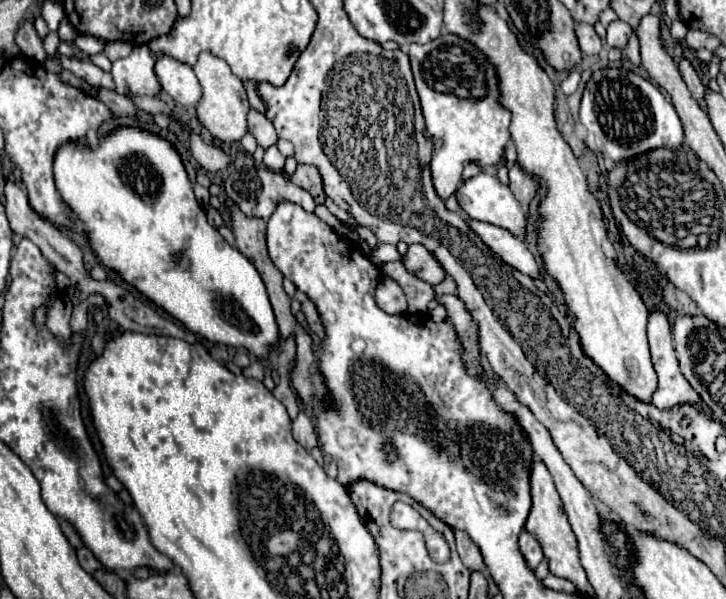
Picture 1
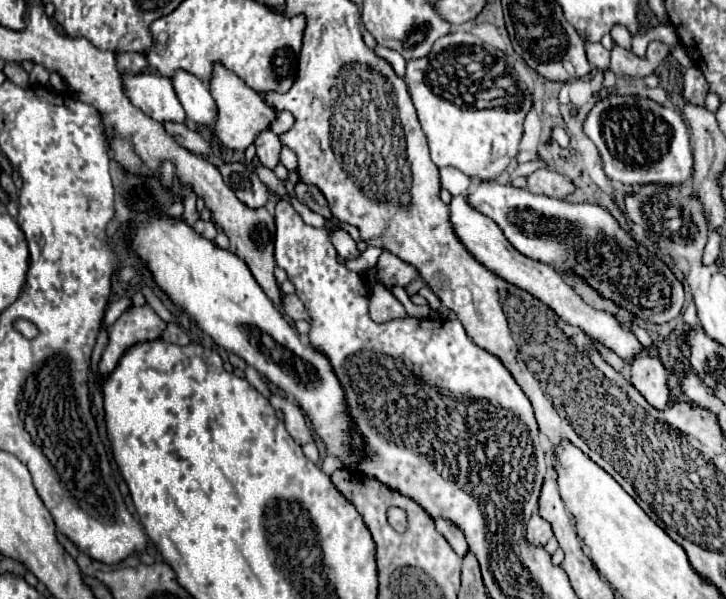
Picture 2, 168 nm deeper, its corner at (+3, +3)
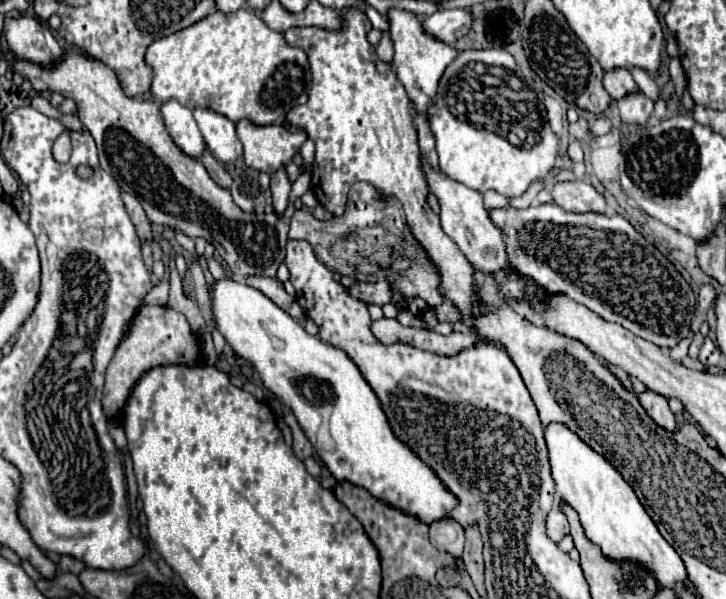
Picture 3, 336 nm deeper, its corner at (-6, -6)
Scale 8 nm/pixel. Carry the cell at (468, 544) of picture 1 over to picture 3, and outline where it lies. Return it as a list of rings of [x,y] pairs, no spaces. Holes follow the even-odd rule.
[[[447,518],[447,520],[437,520],[429,526],[429,540],[437,550],[449,552],[453,558],[459,558],[463,552],[465,534],[455,520]]]

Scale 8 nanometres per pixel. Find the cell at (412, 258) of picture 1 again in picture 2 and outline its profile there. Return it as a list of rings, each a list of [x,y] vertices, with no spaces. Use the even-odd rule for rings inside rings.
[[[384,251],[376,263],[378,267],[378,279],[390,289],[392,285],[410,285],[418,273],[416,269],[412,269],[412,265],[408,265],[406,261],[400,261],[400,257],[396,257],[390,251]]]

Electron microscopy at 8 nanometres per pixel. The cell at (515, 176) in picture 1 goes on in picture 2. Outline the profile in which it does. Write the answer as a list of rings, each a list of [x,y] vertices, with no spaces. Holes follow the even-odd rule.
[[[538,169],[538,171],[534,171],[532,175],[526,177],[526,189],[530,193],[560,199],[560,197],[566,197],[568,193],[572,193],[574,185],[566,177],[562,177],[562,175],[554,173],[554,171]]]

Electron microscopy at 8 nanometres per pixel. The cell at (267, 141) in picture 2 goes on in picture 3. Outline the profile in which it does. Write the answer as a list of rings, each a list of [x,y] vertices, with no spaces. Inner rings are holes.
[[[277,170],[271,176],[271,194],[273,194],[273,208],[277,216],[283,216],[287,210],[287,200],[289,200],[289,190],[291,190],[291,182],[287,180],[285,170]]]

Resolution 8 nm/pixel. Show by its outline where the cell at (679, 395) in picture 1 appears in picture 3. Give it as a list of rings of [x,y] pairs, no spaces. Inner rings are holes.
[[[651,390],[641,392],[639,402],[645,408],[645,412],[649,414],[649,418],[653,418],[653,422],[657,422],[657,426],[661,426],[661,428],[665,428],[669,432],[673,432],[677,428],[675,426],[675,416],[669,410],[669,404],[661,394],[651,392]]]

